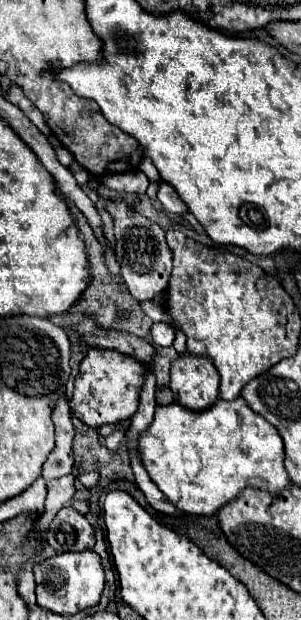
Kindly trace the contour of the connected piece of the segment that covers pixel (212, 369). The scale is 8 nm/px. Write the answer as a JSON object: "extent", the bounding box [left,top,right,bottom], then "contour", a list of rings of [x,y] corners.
{"extent":[170,354,220,410],"contour":[[[186,354],[186,358],[174,360],[172,374],[170,374],[170,390],[174,392],[174,400],[178,404],[182,404],[190,410],[204,410],[218,400],[218,386],[220,386],[218,370],[210,358]]]}

